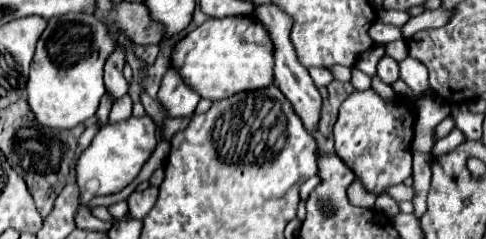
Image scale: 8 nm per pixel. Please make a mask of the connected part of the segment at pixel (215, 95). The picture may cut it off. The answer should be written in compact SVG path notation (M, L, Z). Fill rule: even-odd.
M232 16L206 20L202 26L176 42L170 56L170 68L178 68L178 74L190 82L190 88L194 88L200 98L210 102L224 100L244 90L266 88L274 82L272 42L262 24L254 18Z

